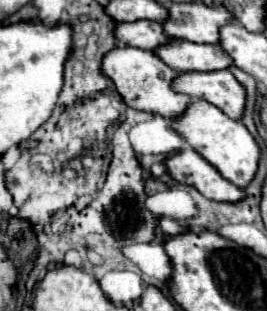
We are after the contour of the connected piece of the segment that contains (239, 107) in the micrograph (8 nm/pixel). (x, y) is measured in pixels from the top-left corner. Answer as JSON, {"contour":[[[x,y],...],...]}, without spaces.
{"contour":[[[230,70],[184,72],[172,82],[172,88],[176,92],[184,92],[192,98],[200,98],[218,106],[234,120],[242,120],[246,108],[246,90]]]}

